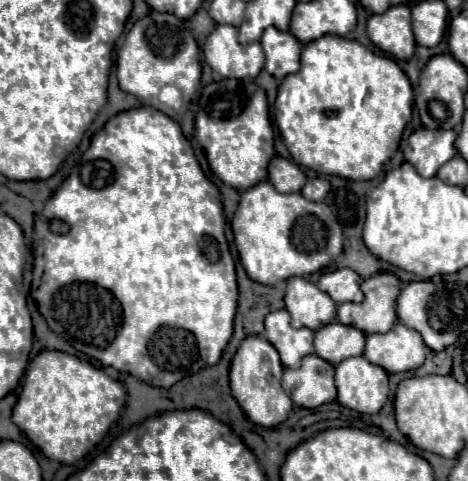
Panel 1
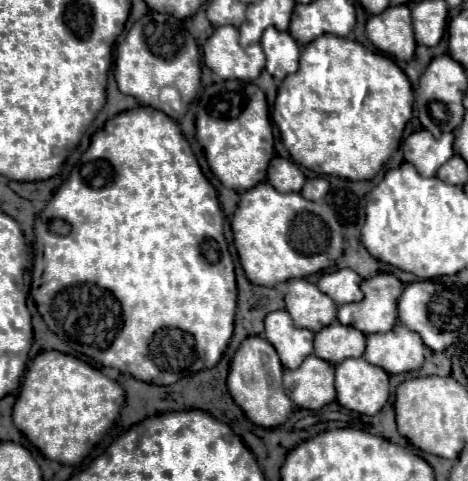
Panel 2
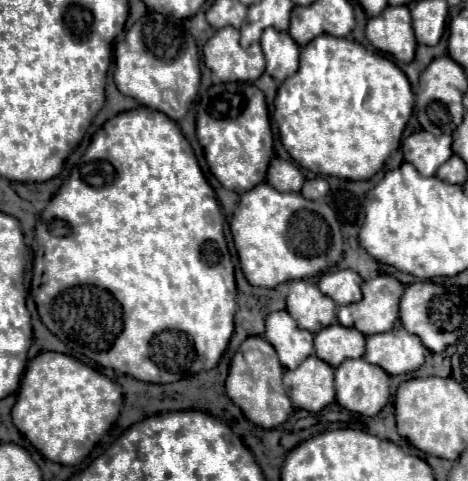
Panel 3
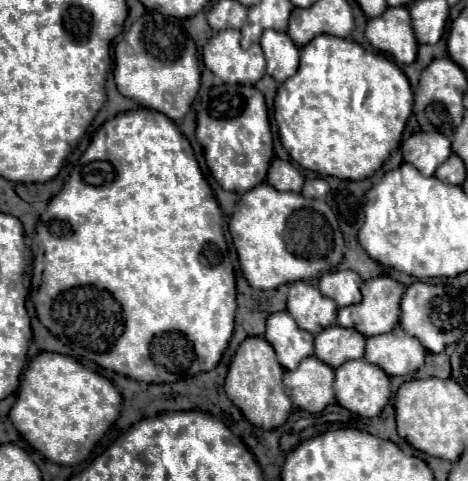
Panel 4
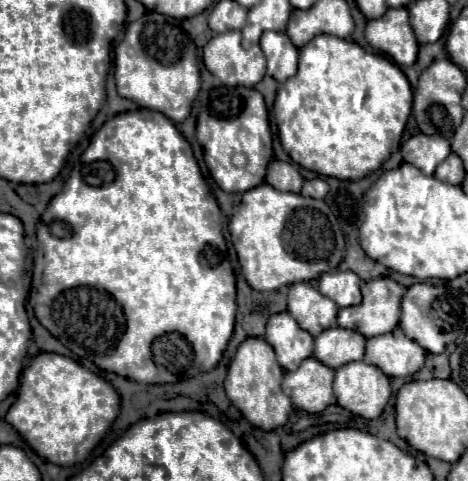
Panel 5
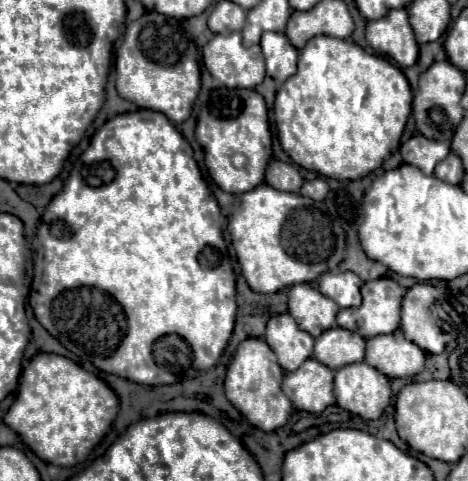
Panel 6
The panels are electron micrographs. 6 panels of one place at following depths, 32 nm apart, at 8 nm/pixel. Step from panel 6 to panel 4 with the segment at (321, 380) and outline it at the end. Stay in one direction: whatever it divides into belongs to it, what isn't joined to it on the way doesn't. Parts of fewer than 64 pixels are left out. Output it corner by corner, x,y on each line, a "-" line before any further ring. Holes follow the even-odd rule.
308,356
296,370
284,372
286,394
296,408
308,412
322,412
328,404
334,402
332,386
334,370
316,356

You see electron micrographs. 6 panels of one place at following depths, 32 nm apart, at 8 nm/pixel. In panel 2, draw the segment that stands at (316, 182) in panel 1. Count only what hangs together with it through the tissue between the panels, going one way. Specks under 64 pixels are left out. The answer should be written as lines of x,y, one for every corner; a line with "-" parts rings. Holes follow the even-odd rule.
312,178
312,180
308,180
308,182
304,184
302,196
304,196
306,200
322,200
322,198
326,196
328,188
330,188
328,180
324,180
324,178

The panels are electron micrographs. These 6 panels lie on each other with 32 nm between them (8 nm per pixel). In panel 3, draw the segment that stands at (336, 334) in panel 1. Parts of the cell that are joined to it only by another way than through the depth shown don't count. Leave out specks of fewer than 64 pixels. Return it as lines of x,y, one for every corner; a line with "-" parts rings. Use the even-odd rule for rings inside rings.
330,324
314,336
314,350
320,360
338,366
348,358
360,358
364,354
366,338
356,328
346,328
342,324

